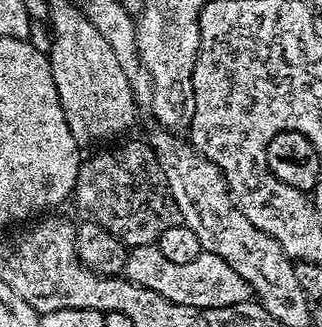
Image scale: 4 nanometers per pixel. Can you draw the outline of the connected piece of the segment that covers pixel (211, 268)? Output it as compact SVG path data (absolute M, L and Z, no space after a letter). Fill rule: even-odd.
M154 245L134 247L129 250L123 274L133 283L146 289L154 289L154 293L178 305L225 307L246 303L253 298L251 285L242 277L238 277L238 273L234 273L234 269L230 269L230 265L222 261L222 257L206 250L201 250L200 255L187 265L178 265L175 261L166 261L166 257L162 257L162 253Z

